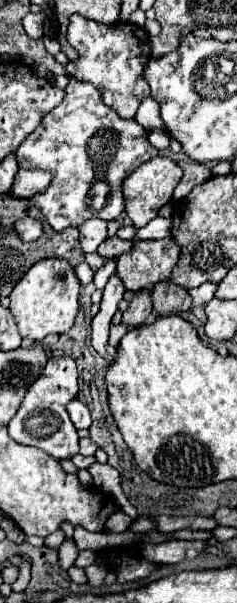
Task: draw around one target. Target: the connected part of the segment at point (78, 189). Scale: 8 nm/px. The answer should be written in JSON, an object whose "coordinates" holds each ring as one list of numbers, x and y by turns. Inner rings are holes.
{"coordinates":[[70,79,68,87,66,87,64,103,60,103,60,107,50,111,42,119,42,125,18,147,16,161,18,161,18,167,36,167,36,169,54,173,54,181,52,181,52,187,48,189,48,195,40,195,40,199,34,199,34,201,40,205,50,227,54,231,64,231,68,227,80,227,86,219,92,219,92,217,100,217,106,221,118,219,120,213,124,211,124,197,122,197,124,179,136,167,140,167,142,163,146,163,148,159,152,159,156,155,158,155,158,149,150,145,148,133,144,127,140,127,134,119,122,119,120,115,116,115,116,111,106,107,100,99,100,91,96,87,92,87,92,83,76,83,76,79],[98,181,104,181,110,187,106,203,100,211,92,209,90,199,88,199,90,189]]}

